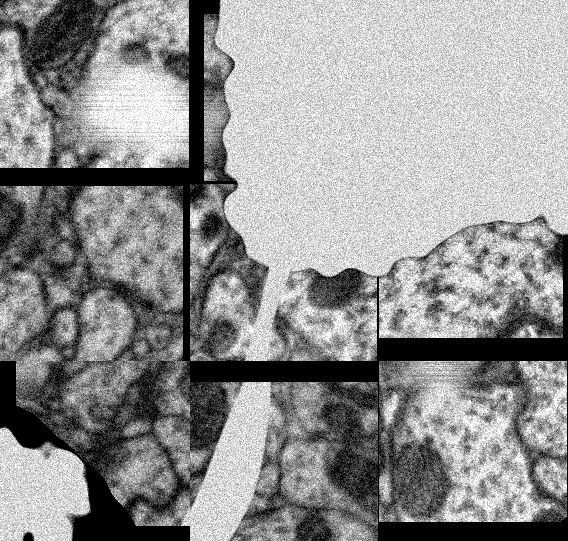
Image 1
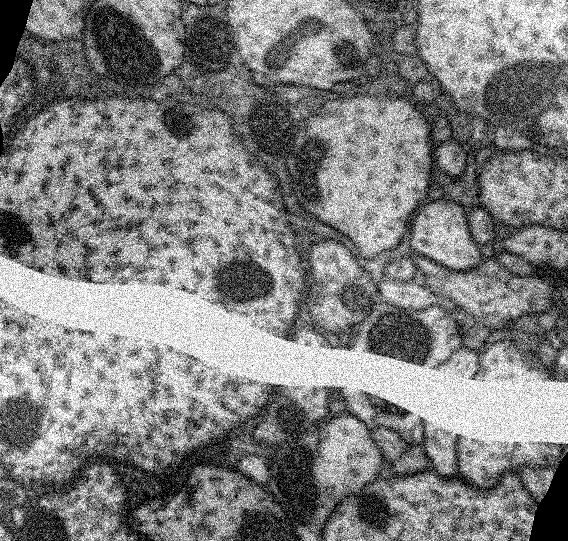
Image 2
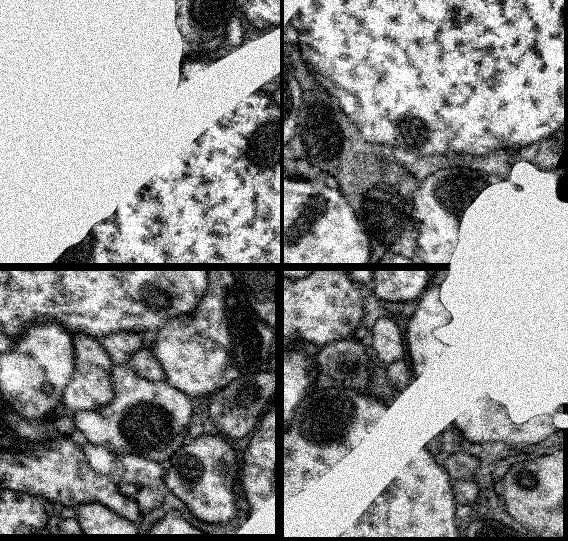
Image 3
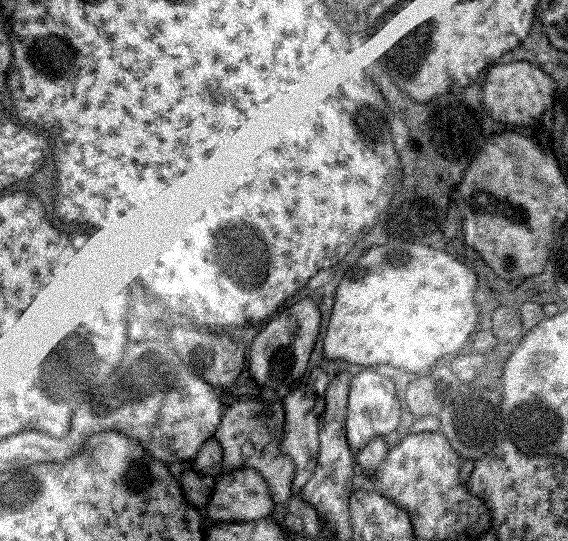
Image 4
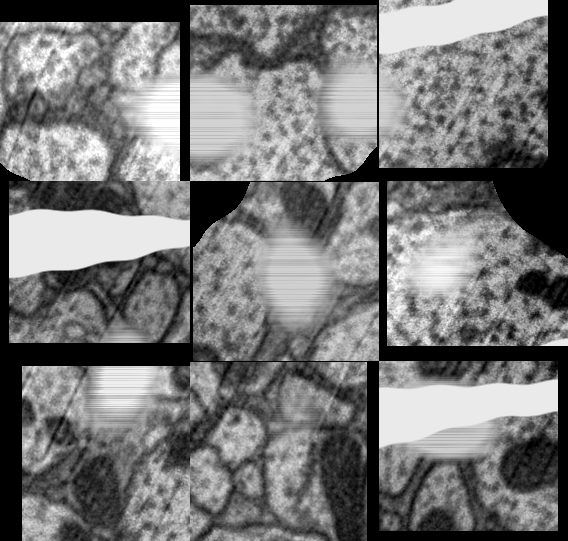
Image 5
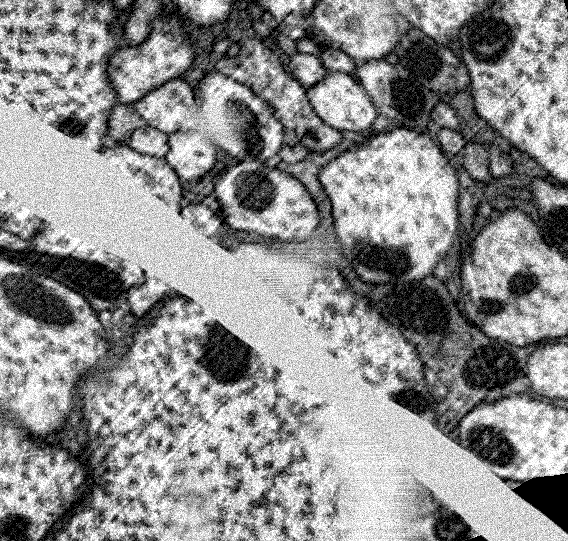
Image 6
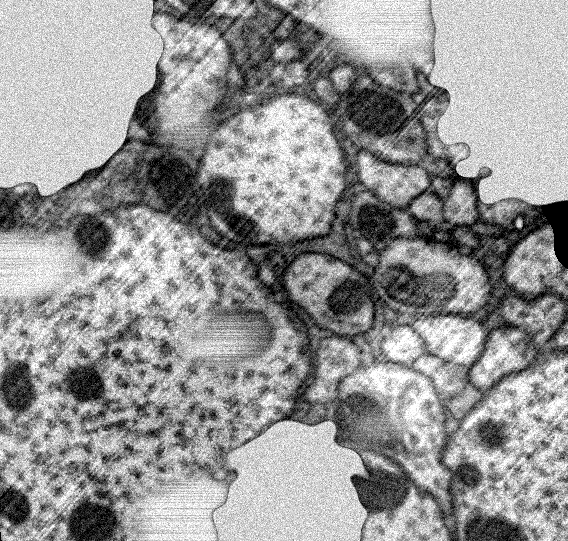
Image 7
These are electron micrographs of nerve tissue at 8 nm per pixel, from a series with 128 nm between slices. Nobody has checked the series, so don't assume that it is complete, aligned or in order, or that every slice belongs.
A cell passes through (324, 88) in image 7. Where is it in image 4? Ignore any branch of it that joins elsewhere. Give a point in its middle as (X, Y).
(485, 342)

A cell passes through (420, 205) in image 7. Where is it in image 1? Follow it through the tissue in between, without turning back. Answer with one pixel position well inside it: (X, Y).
(63, 326)

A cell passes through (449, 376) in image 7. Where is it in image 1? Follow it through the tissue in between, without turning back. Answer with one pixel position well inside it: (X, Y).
(264, 482)

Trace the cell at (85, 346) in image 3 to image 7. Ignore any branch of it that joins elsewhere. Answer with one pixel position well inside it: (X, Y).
(459, 339)

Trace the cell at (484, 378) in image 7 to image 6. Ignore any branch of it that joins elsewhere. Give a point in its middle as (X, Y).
(136, 69)

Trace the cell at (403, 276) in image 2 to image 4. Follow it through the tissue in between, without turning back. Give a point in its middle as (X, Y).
(319, 382)

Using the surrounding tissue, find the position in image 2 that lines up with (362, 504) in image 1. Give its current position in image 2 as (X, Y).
(320, 499)

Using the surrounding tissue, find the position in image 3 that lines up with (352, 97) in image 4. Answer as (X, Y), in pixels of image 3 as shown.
(445, 127)

